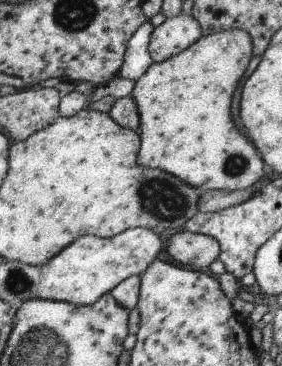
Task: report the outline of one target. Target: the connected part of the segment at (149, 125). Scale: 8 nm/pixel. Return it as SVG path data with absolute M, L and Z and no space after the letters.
M230 29L219 30L218 32L206 36L202 35L195 43L192 43L187 49L184 49L176 56L170 57L168 60L158 64L152 63L144 75L141 76L140 79L136 79L132 91L129 93L136 103L138 116L141 117L138 127L140 144L136 162L146 168L151 167L151 169L153 169L153 167L157 167L157 169L163 169L164 172L178 177L181 181L184 181L187 185L194 187L201 193L207 190L241 191L259 181L259 179L263 177L264 161L257 153L256 147L253 147L253 145L241 135L241 131L239 131L239 129L233 125L233 121L231 121L231 97L233 97L233 91L235 91L237 83L241 81L241 77L243 77L243 73L245 73L245 67L247 67L247 65L252 67L253 63L249 63L251 57L253 57L253 55L250 35L244 29Z

